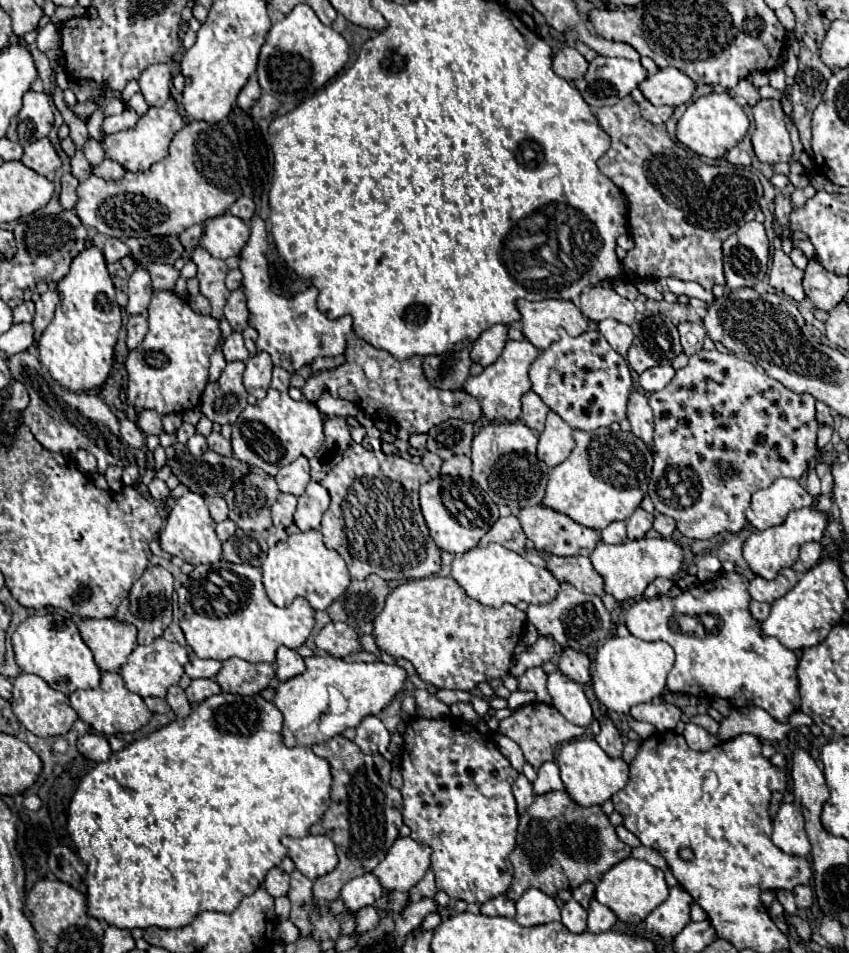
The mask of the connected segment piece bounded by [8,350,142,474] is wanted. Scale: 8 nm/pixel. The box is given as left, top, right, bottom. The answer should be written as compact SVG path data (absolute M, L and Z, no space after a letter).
M30 350L18 352L16 356L8 358L8 368L14 380L22 382L28 388L30 404L24 410L24 424L36 436L36 440L48 448L50 452L60 452L64 456L74 454L78 448L94 454L98 460L98 472L104 474L110 464L114 466L128 466L138 460L140 450L130 448L118 432L118 418L106 406L106 402L96 394L86 392L70 392L62 388L40 364L38 356Z

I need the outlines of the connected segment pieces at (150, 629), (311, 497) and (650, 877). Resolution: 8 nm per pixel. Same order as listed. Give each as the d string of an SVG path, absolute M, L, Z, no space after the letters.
M150 566L144 570L140 580L132 586L128 600L124 600L118 606L116 618L128 624L134 624L138 628L138 644L152 644L170 626L173 616L172 586L174 586L174 578L166 568Z
M310 480L304 494L298 496L298 508L294 512L294 524L302 532L320 530L320 520L328 508L328 504L330 504L328 490L322 488L318 482Z
M626 858L616 866L612 866L596 886L596 900L608 906L622 922L628 924L640 924L666 898L668 898L668 886L664 880L664 872L636 858Z

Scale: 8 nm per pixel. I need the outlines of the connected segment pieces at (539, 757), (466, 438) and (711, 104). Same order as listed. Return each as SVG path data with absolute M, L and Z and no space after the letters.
M532 702L526 704L518 710L512 712L510 718L500 722L500 732L506 734L508 738L512 738L524 752L524 758L538 768L540 764L548 762L554 758L554 746L568 742L572 738L580 738L586 734L586 728L580 728L576 724L570 724L568 720L564 720L564 716L560 716L560 712L556 712L556 708L552 708L550 704L542 704L542 702Z
M446 420L428 432L428 450L448 460L454 454L470 456L472 424L464 420Z
M726 92L722 94L708 94L702 98L696 98L684 112L684 116L678 122L678 130L676 136L678 140L688 146L690 150L694 150L700 156L706 158L722 158L730 148L734 148L748 132L748 118L744 114L744 110L734 102L734 98Z

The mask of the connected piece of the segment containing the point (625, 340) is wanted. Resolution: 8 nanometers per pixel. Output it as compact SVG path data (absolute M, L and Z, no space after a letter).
M608 318L608 320L602 320L602 322L598 324L598 330L600 330L600 334L608 340L608 344L610 344L620 356L626 356L628 348L632 346L632 340L634 340L634 334L632 334L630 326L622 324L622 322L618 322L618 320Z

